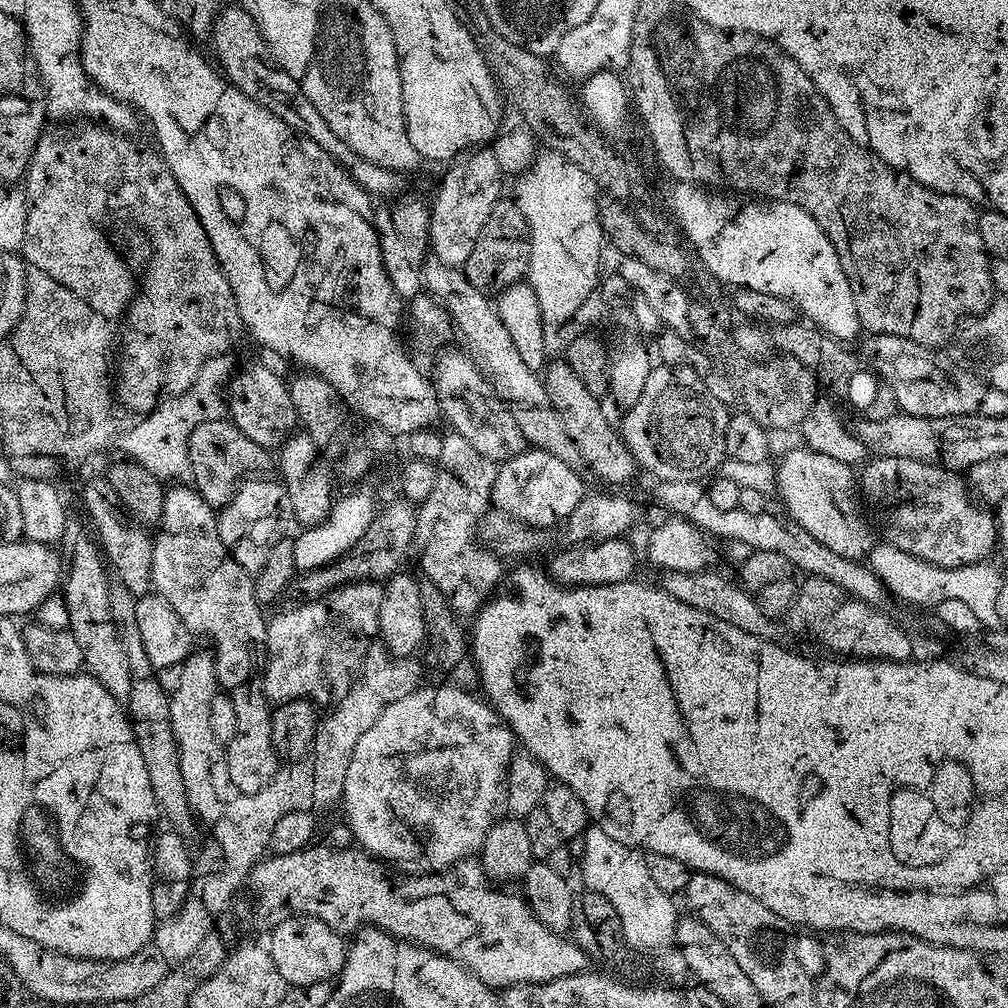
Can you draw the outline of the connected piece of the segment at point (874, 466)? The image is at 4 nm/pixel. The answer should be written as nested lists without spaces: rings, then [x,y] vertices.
[[[878,456],[869,459],[863,465],[864,473],[860,472],[858,476],[859,491],[862,493],[863,499],[876,511],[878,519],[884,523],[884,532],[891,543],[896,544],[902,550],[906,550],[911,556],[917,556],[920,560],[925,560],[928,564],[936,564],[939,568],[957,568],[963,564],[978,564],[989,559],[988,556],[997,551],[998,541],[996,538],[996,518],[995,515],[987,507],[981,506],[979,503],[971,504],[968,501],[970,497],[970,489],[967,479],[961,473],[952,472],[948,468],[941,468],[939,464],[927,464],[926,462],[918,462],[914,458],[890,458],[889,456]]]

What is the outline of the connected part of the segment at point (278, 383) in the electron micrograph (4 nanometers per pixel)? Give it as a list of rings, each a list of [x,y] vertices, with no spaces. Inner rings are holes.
[[[252,364],[239,372],[240,369],[226,385],[227,415],[238,426],[238,430],[242,430],[246,438],[250,438],[250,442],[258,442],[258,446],[266,449],[283,444],[298,424],[286,380],[264,364]]]

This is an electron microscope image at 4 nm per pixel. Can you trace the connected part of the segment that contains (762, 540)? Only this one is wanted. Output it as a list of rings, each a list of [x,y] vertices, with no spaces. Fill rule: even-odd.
[[[661,480],[654,484],[652,490],[653,501],[666,508],[671,515],[680,516],[684,520],[697,525],[709,535],[740,540],[747,549],[778,550],[787,558],[791,567],[796,567],[805,575],[830,578],[832,582],[842,586],[842,590],[852,598],[862,600],[875,608],[891,609],[894,597],[887,586],[874,574],[874,570],[867,563],[851,560],[836,554],[828,546],[824,546],[818,539],[802,526],[793,521],[783,523],[773,511],[767,510],[760,514],[751,514],[741,508],[734,510],[721,510],[711,501],[707,487],[700,480]]]

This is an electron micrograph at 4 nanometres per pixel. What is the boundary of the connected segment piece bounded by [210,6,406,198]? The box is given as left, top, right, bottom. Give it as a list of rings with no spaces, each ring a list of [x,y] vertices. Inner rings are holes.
[[[221,7],[212,28],[210,40],[211,43],[216,43],[215,59],[218,64],[220,59],[219,67],[223,75],[232,81],[235,88],[242,90],[242,94],[246,94],[254,102],[266,106],[270,114],[282,118],[282,122],[286,122],[286,126],[290,126],[295,132],[301,132],[306,138],[318,142],[322,150],[330,153],[352,175],[354,182],[358,182],[358,186],[368,191],[369,197],[395,198],[405,191],[405,173],[395,172],[393,168],[378,166],[362,158],[341,136],[334,134],[326,118],[318,114],[318,106],[314,106],[314,102],[306,98],[302,86],[298,86],[298,82],[294,82],[294,78],[290,78],[290,74],[286,74],[282,65],[272,57],[272,51],[268,49],[268,43],[260,32],[258,22],[254,22],[252,15],[244,8]]]

